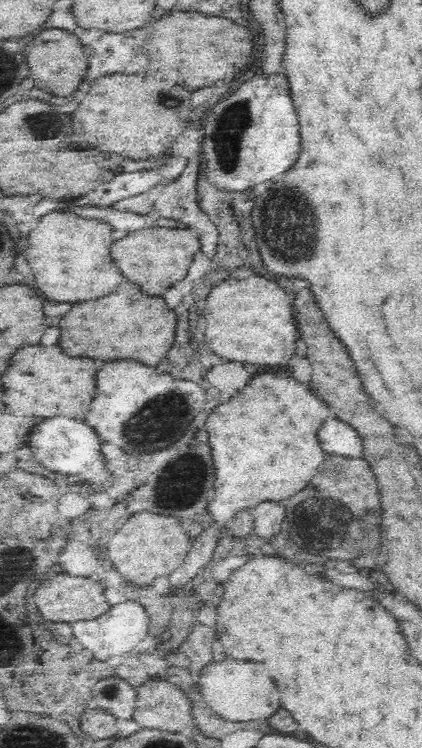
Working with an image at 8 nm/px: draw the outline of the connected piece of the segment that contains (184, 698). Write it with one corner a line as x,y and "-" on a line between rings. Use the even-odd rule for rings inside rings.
156,678
144,682
136,692
136,710
132,719
143,728
183,732
193,724
193,706
186,689

